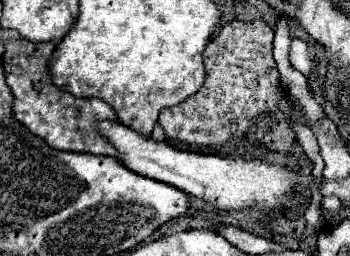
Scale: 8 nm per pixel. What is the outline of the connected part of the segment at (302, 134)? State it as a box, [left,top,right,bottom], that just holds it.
[290,120,325,180]

